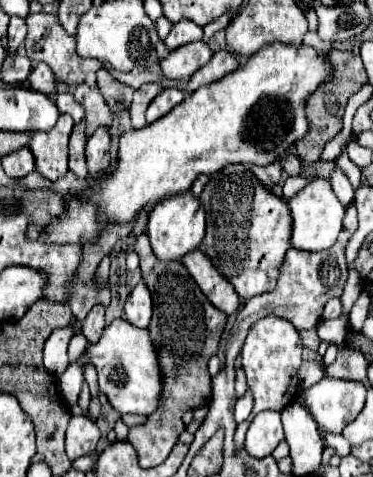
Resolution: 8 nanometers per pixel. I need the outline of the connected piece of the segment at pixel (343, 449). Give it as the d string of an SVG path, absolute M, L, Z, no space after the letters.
M330 436L326 442L328 442L328 446L332 446L332 448L336 450L336 454L338 454L340 458L344 458L344 456L350 454L350 444L348 444L348 440L344 440L342 436Z

